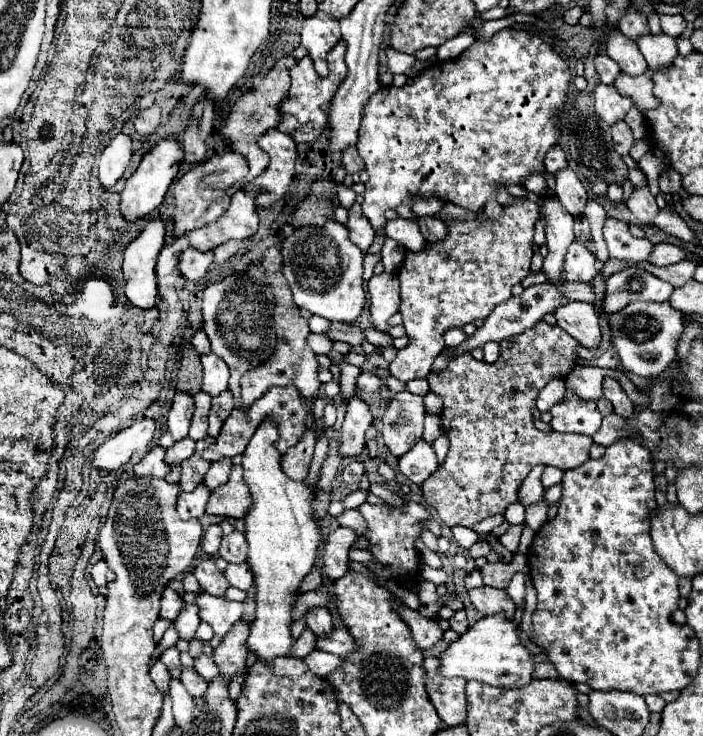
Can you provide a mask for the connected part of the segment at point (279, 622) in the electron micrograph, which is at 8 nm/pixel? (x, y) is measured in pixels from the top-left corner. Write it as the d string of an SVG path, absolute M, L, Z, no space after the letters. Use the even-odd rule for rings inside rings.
M265 420L253 434L247 450L243 452L245 480L253 496L253 506L245 516L245 538L249 544L247 564L255 576L255 620L249 634L249 650L261 660L271 660L277 656L287 656L295 640L291 638L291 610L295 604L295 590L303 578L311 572L319 544L323 540L321 526L313 520L311 504L317 490L305 482L295 482L287 478L281 470L281 454L275 450L273 442L279 432L271 420Z

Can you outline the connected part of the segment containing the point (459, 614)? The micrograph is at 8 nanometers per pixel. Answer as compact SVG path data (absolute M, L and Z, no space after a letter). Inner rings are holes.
M457 610L455 616L453 616L449 622L451 622L451 630L455 630L457 634L463 634L463 632L469 628L469 624L467 624L467 616L465 616L463 610Z

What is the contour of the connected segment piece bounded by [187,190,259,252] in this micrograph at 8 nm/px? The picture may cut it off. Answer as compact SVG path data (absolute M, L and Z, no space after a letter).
M237 190L225 214L211 226L189 232L187 240L195 250L209 252L229 240L245 240L253 236L257 224L259 216L255 210L255 192Z

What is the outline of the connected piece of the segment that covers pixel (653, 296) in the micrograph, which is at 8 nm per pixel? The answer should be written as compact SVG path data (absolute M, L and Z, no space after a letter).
M625 268L605 282L605 296L601 302L601 314L611 330L611 316L629 306L631 302L667 302L673 286L655 278L639 268Z

